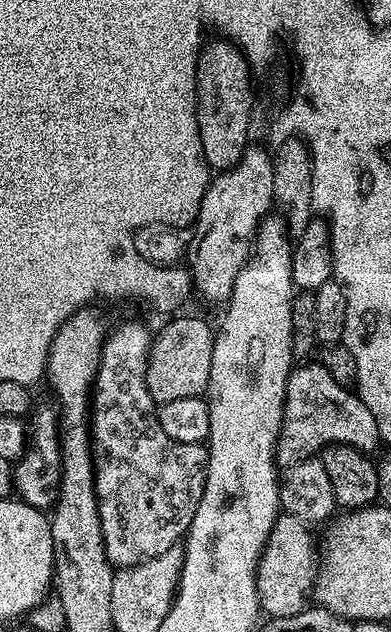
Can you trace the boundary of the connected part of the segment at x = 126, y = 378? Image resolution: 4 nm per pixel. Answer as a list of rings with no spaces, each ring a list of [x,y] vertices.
[[[124,323],[116,332],[109,334],[104,341],[104,352],[100,358],[99,371],[93,383],[93,397],[90,401],[92,414],[90,423],[95,442],[104,449],[104,463],[97,470],[96,477],[96,498],[100,500],[100,524],[102,525],[102,537],[104,538],[104,548],[108,553],[108,559],[113,568],[123,569],[125,567],[136,567],[148,559],[158,557],[162,553],[173,550],[177,546],[176,542],[183,540],[188,534],[188,527],[194,521],[194,513],[202,501],[202,493],[206,485],[208,476],[208,448],[198,443],[184,443],[174,441],[167,436],[160,421],[159,408],[156,400],[149,391],[146,383],[146,369],[148,368],[149,349],[151,347],[152,333],[140,323]]]

